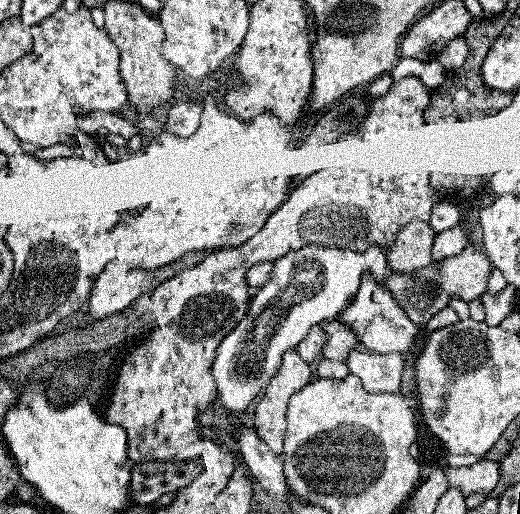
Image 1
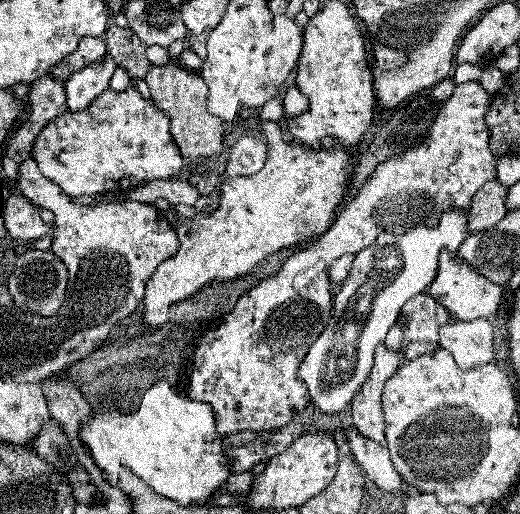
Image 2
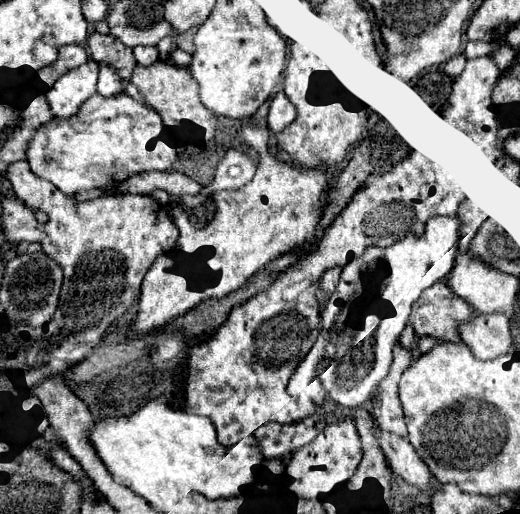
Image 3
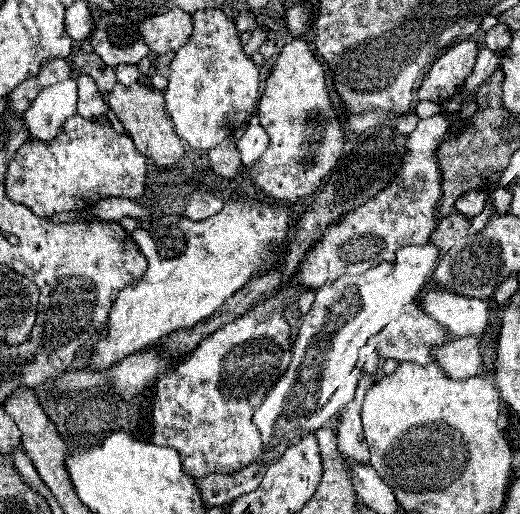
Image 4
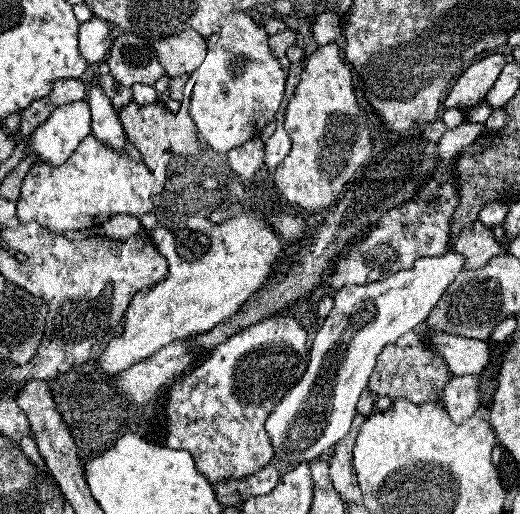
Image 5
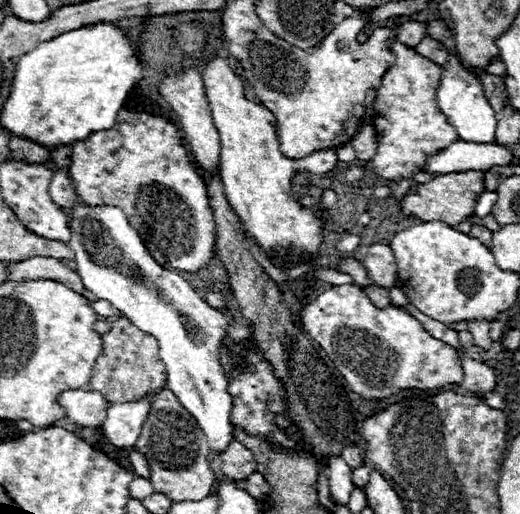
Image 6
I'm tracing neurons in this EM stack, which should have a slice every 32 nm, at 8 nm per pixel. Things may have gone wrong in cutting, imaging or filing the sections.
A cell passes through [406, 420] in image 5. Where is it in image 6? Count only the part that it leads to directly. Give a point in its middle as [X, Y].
[51, 328]

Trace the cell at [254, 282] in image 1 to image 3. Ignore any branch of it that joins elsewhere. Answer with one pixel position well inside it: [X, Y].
[331, 277]

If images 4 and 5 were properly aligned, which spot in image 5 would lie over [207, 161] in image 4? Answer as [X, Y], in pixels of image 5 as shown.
[230, 164]

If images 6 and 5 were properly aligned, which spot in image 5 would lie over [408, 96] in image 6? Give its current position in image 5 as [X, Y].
[64, 196]

